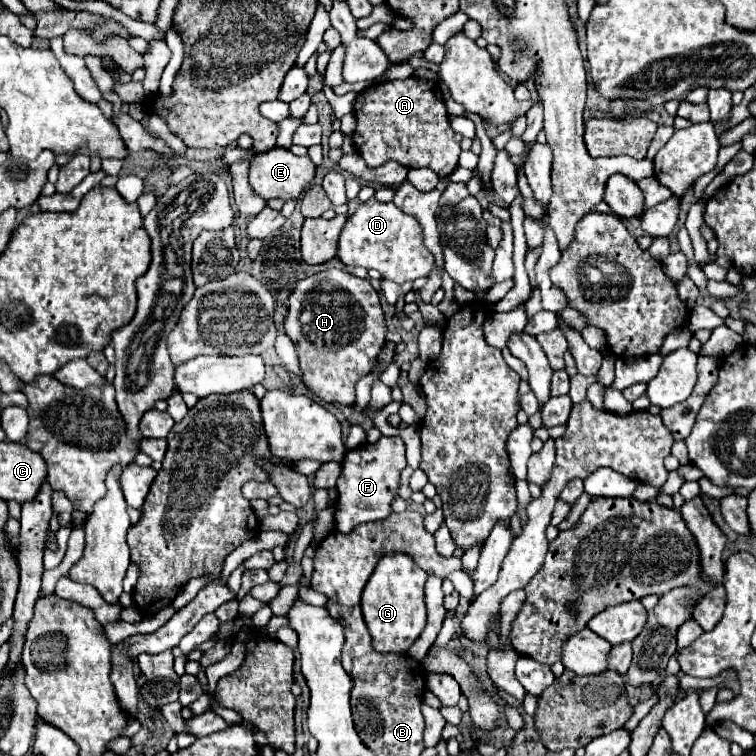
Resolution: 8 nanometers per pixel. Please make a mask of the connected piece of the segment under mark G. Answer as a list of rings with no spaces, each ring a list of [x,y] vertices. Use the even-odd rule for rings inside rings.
[[[389,553],[379,559],[373,575],[369,577],[363,595],[361,609],[365,625],[371,633],[371,645],[379,653],[407,653],[427,623],[425,611],[425,587],[427,573],[413,563],[405,553]]]

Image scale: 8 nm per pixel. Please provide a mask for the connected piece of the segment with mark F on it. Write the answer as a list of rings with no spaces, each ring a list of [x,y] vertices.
[[[381,437],[377,443],[363,443],[347,451],[341,463],[343,471],[337,479],[339,497],[335,501],[335,529],[351,533],[357,525],[385,519],[393,513],[391,503],[399,491],[399,475],[405,467],[405,443],[401,437]]]

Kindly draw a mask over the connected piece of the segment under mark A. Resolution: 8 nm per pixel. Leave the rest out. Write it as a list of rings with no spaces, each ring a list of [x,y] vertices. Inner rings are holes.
[[[413,75],[403,81],[375,83],[357,93],[353,115],[357,119],[353,145],[369,167],[393,159],[409,169],[429,167],[441,179],[449,177],[457,167],[463,137],[451,129],[437,81],[425,81]]]

